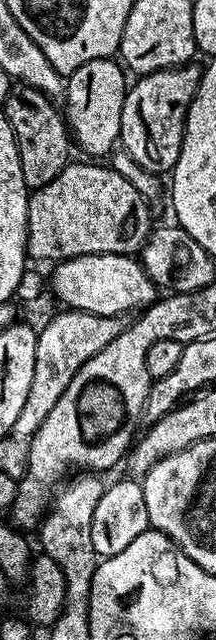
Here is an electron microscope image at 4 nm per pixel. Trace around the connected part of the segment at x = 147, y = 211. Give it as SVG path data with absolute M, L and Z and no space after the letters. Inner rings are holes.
M76 160L74 163L68 163L61 171L61 175L57 175L57 179L53 179L53 183L45 183L45 187L34 190L28 196L29 215L27 216L27 256L32 262L35 261L51 261L50 263L58 263L68 261L71 257L80 257L81 255L97 255L98 253L125 253L135 255L140 252L143 245L153 230L153 222L151 223L151 209L148 198L141 195L141 191L137 191L137 187L133 187L133 183L129 183L129 179L125 179L125 175L121 175L116 169L108 167L103 163L88 163L86 160Z

